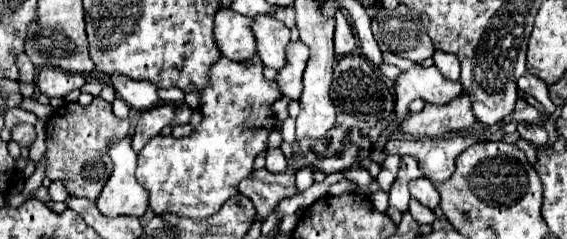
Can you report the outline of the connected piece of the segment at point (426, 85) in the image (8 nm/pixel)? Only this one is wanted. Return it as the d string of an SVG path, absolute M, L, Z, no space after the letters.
M414 66L396 78L394 90L396 90L396 108L394 108L396 116L380 134L378 142L372 148L374 152L384 152L384 144L390 140L390 134L396 130L398 122L406 118L406 114L409 113L408 106L412 100L422 98L424 102L430 102L430 104L448 104L462 92L462 84L446 80L434 66L430 68Z

